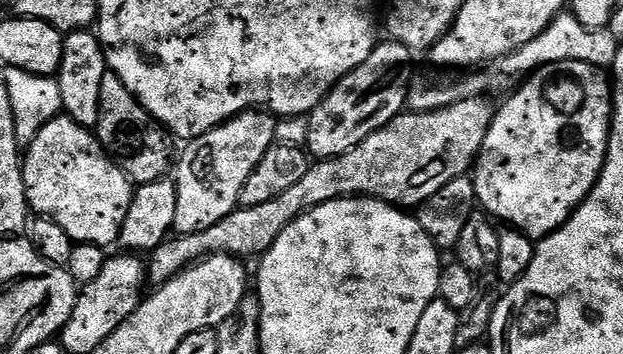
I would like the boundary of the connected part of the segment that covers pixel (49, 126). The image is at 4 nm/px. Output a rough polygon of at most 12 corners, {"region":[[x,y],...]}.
{"region":[[56,116],[23,153],[28,207],[76,244],[119,241],[134,185]]}

